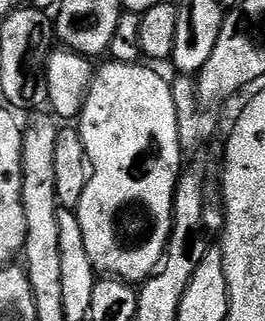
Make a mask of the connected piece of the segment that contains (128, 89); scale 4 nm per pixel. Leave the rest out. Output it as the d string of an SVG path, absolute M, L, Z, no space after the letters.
M113 59L107 62L95 68L82 115L76 121L78 133L84 139L86 158L90 160L88 187L84 187L76 212L93 268L107 277L141 283L161 266L166 256L166 244L174 226L174 190L184 172L184 152L177 139L171 82L146 63L120 63Z

